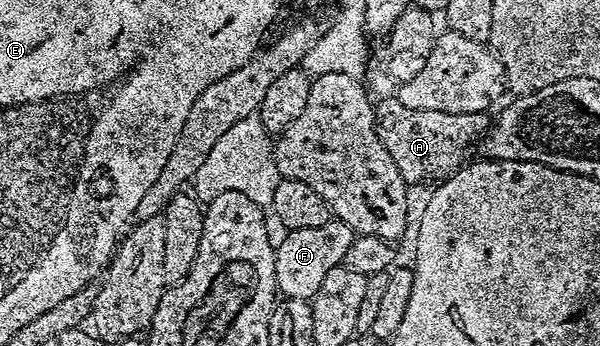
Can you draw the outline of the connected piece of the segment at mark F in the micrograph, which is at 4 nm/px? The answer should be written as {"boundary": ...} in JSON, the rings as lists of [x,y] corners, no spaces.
{"boundary":[[[332,218],[324,222],[324,226],[295,228],[285,235],[282,241],[277,241],[274,253],[278,291],[283,297],[292,300],[310,300],[320,290],[320,284],[327,277],[328,270],[346,260],[356,233],[342,220]]]}

